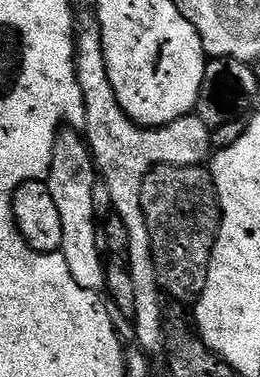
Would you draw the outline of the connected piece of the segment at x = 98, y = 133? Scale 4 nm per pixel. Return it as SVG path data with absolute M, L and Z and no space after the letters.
M95 19L79 23L75 37L74 66L77 68L77 80L85 102L84 134L87 145L101 181L104 186L106 184L113 213L124 221L128 230L126 263L132 276L132 288L135 289L136 312L132 315L132 322L139 344L137 347L147 355L161 355L165 351L166 320L162 316L162 290L158 285L158 273L151 252L151 237L148 236L147 222L144 220L143 184L148 172L156 166L197 166L205 163L212 152L212 130L196 114L186 115L162 127L135 124L120 108L115 90L108 80L102 31Z

